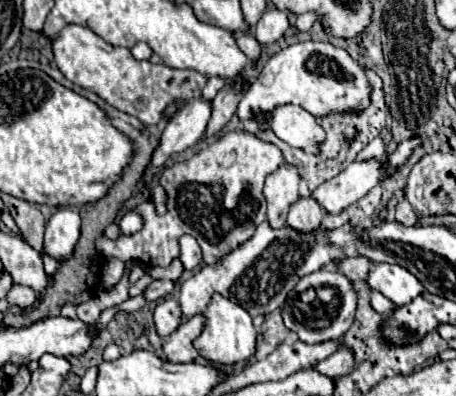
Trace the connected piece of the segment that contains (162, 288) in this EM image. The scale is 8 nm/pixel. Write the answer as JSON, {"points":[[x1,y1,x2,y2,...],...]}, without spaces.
{"points":[[156,280,156,282,152,282,152,284,146,288,144,296,146,296,148,302,152,302,152,300,158,300,158,298,170,294,170,292,174,290,174,286,176,286,176,284,174,284,172,280]]}

